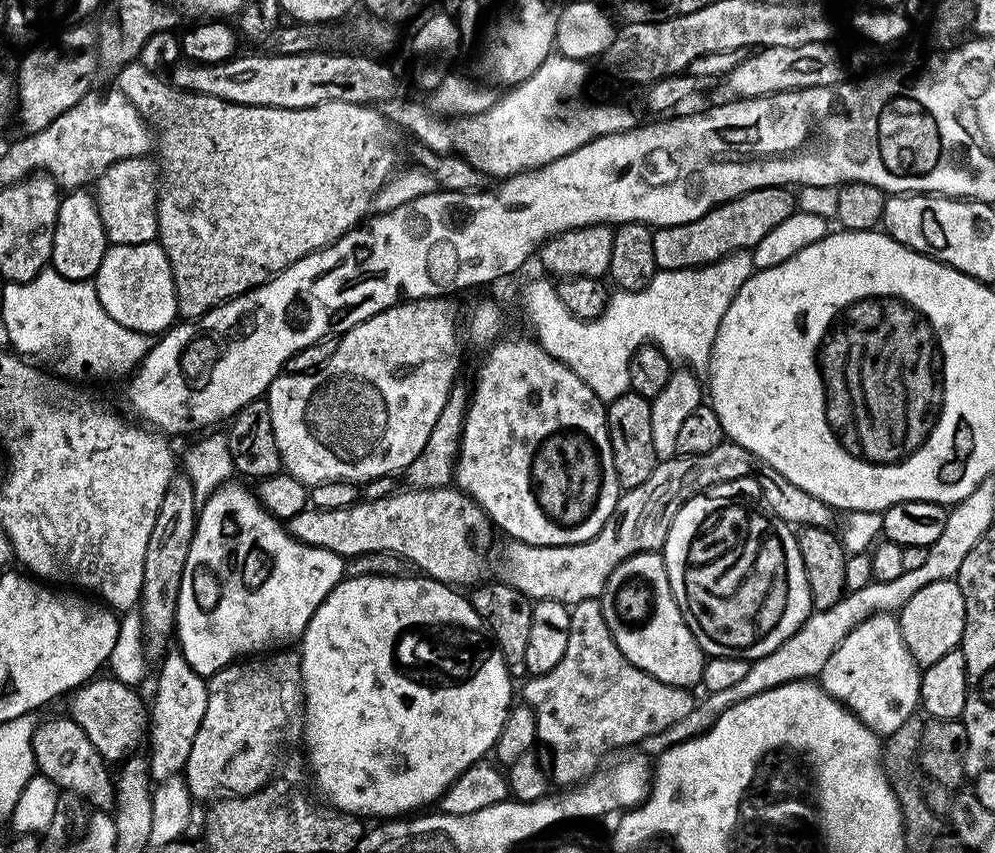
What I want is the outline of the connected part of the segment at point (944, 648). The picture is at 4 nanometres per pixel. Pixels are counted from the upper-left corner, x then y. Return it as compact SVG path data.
M955 579L930 582L930 586L922 586L922 590L918 590L918 594L914 594L914 598L910 598L898 613L902 642L917 664L933 664L938 662L938 658L950 654L950 650L960 647L965 618L966 602L962 602L962 590Z

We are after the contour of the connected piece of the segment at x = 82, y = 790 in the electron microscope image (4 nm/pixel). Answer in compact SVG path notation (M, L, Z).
M65 715L52 716L41 724L39 721L32 730L32 749L39 775L53 780L57 788L83 796L100 810L115 805L116 785L113 773L112 776L108 773L109 765L104 756L94 750L94 742L86 738L86 730L82 730L82 726L78 726Z

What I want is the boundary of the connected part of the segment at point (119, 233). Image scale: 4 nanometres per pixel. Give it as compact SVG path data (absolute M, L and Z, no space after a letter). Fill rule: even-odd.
M135 156L107 168L94 184L94 195L109 245L138 246L157 239L162 172L155 159Z

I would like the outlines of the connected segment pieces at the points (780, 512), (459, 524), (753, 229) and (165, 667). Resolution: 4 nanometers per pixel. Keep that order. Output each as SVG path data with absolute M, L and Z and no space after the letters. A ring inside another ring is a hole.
M725 442L714 446L714 450L709 450L707 454L675 455L670 460L659 461L650 478L642 482L642 486L621 491L614 506L614 514L610 514L606 526L602 526L602 530L598 530L598 534L586 542L566 546L534 546L524 544L521 540L505 539L504 568L508 571L507 583L514 585L533 602L557 600L571 606L597 599L603 594L610 574L614 574L614 566L634 554L660 552L663 549L670 522L674 522L674 514L678 514L678 510L690 498L715 489L712 487L716 484L716 472L728 480L752 476L764 499L763 507L771 515L797 529L828 528L831 525L834 509L830 505L806 494L802 486L794 486L790 478L782 478L778 470L750 454L750 450Z
M455 486L446 488L414 488L409 487L408 492L396 492L393 496L380 496L377 500L361 499L340 509L320 509L307 506L286 522L288 533L296 540L337 552L339 556L351 558L370 554L371 552L393 552L412 563L413 569L419 570L423 575L441 580L444 584L453 586L472 586L481 579L480 567L484 560L480 552L484 552L492 544L494 525L480 508Z
M788 186L779 188L759 188L750 190L738 198L711 208L702 218L694 218L694 222L682 222L678 226L657 228L652 233L654 238L654 262L662 272L670 270L686 270L701 268L704 264L713 264L735 252L747 252L774 226L786 222L792 213L797 211L797 197Z
M179 650L169 651L164 658L160 673L156 676L156 697L150 700L150 772L156 778L176 778L183 773L198 728L202 726L202 718L206 714L208 682L195 672Z

